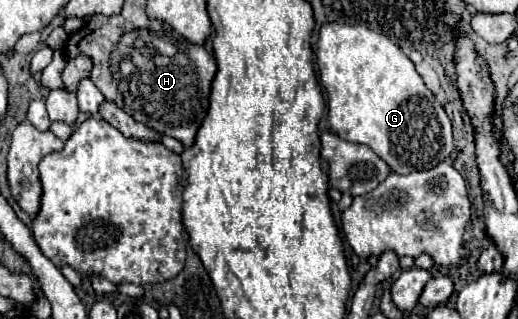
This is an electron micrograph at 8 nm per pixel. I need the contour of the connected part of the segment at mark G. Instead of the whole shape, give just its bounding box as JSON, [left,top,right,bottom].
[317,22,453,174]

